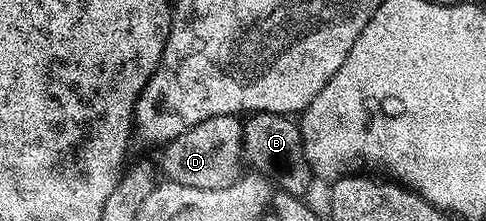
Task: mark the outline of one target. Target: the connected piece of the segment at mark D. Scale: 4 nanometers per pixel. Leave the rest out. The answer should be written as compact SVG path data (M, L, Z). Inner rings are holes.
M217 115L216 117L208 117L208 121L200 121L200 125L192 125L192 129L188 129L184 133L180 133L180 137L176 137L171 143L165 144L162 155L162 167L160 163L160 171L162 171L167 180L172 183L179 183L180 185L188 185L191 189L228 189L231 187L239 175L244 171L244 148L242 146L242 124L243 120L238 115Z

